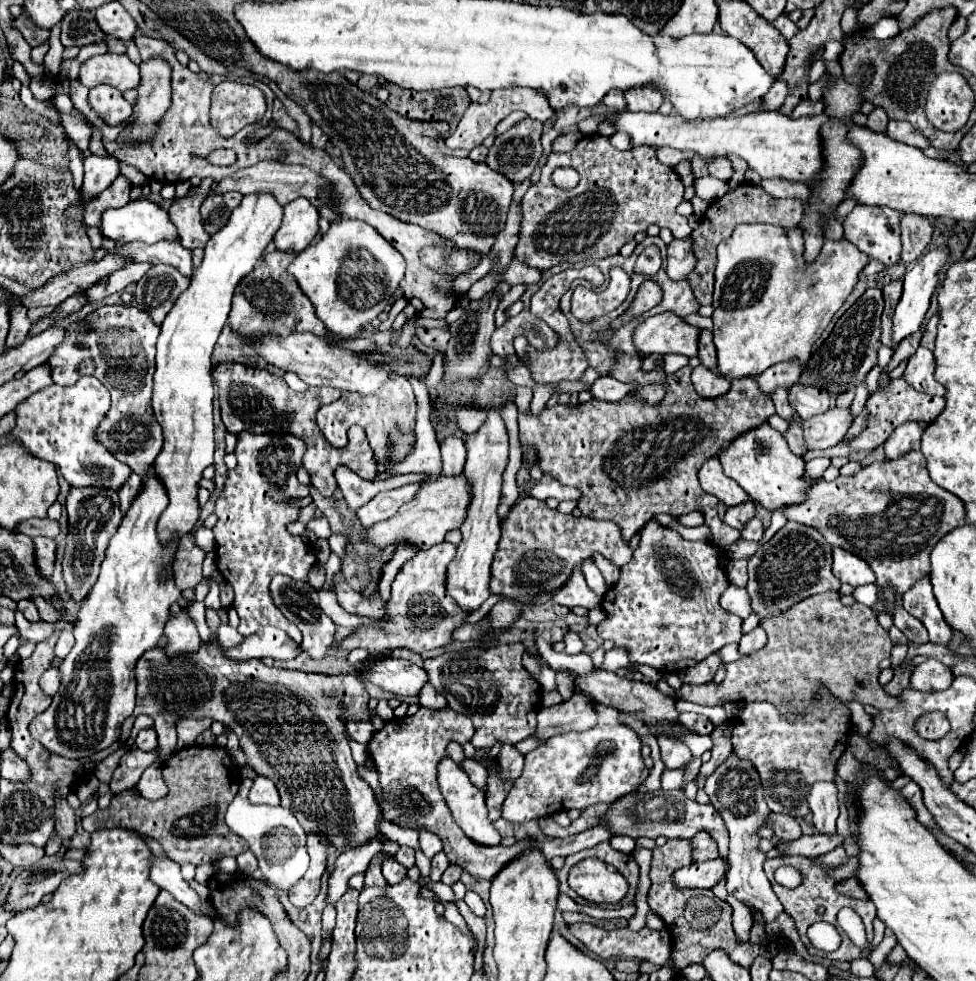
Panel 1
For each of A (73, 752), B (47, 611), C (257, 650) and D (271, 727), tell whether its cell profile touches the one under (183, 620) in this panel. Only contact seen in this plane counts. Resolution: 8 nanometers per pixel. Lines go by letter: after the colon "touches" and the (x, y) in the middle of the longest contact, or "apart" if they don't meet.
A: touches (163, 628)
B: apart
C: apart
D: touches (183, 654)

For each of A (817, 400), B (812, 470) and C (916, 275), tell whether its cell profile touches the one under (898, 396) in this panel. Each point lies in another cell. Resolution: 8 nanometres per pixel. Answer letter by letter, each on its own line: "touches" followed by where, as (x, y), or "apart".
A: apart
B: touches (817, 457)
C: apart

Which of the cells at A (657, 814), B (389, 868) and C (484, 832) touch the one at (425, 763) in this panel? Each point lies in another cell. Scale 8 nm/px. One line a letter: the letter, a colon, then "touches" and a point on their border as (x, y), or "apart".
A: touches (606, 827)
B: apart
C: touches (451, 811)

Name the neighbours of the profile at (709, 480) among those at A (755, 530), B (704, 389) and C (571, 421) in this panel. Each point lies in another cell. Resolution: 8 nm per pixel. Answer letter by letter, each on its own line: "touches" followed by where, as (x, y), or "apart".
A: apart
B: apart
C: touches (700, 484)

